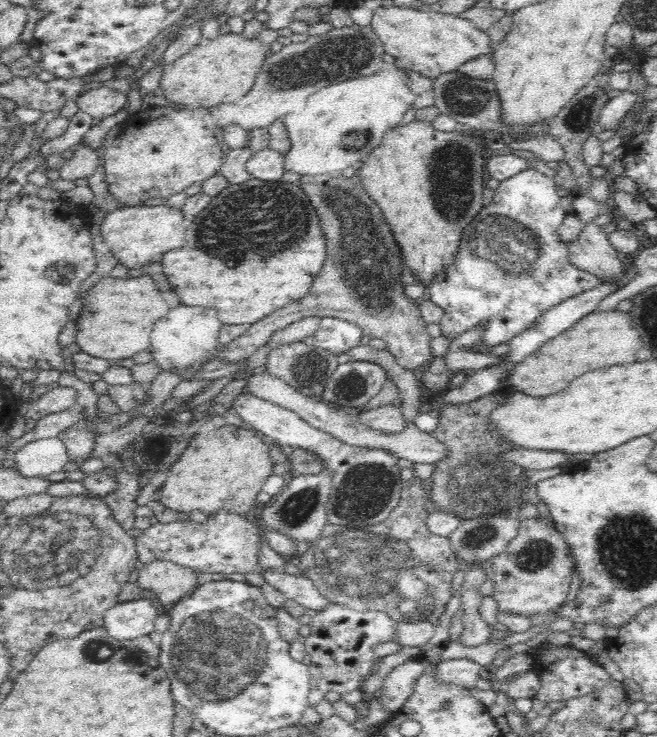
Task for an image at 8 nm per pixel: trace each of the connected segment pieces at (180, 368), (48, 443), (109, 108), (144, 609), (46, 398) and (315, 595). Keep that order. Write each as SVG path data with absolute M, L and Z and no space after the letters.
M178 306L168 312L154 325L150 337L150 352L153 360L161 370L175 370L181 380L189 383L194 378L194 372L202 368L209 360L216 359L223 347L218 343L218 331L223 322L218 319L216 309L197 306Z
M60 437L41 438L21 446L12 456L15 469L22 476L47 477L68 464L66 445Z
M102 86L82 92L75 99L79 110L87 112L92 118L105 119L120 112L128 97L127 93Z
M150 599L119 602L104 612L104 627L111 638L126 642L155 632L154 623L160 613L161 609L156 609Z
M56 387L50 392L44 393L36 401L32 402L25 414L26 432L36 426L38 420L47 414L62 412L76 402L76 389L73 387Z
M261 566L258 572L263 575L266 583L274 585L276 589L278 589L282 594L286 595L286 598L295 600L296 602L298 602L298 604L305 606L306 609L312 609L320 612L320 610L328 608L328 606L330 606L330 604L332 603L331 600L328 599L328 597L325 597L318 590L318 587L316 587L313 580L304 577L302 574L295 576L285 572L278 572L277 570L264 570L264 572L261 572Z

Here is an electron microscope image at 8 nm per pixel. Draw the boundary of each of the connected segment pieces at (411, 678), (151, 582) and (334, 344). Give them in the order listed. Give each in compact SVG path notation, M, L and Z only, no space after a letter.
M422 656L408 660L394 668L383 680L383 694L381 704L396 714L404 707L404 704L412 697L416 688L416 682L426 672L428 666L434 663L426 663Z
M155 560L138 570L136 585L156 592L161 606L177 603L199 585L197 572L169 560Z
M328 316L321 319L320 328L312 336L300 341L345 359L345 352L358 346L362 335L363 330L356 323Z

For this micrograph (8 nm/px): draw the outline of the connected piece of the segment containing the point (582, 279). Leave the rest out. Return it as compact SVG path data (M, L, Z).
M535 168L524 170L500 182L490 205L484 207L465 229L454 265L438 272L433 284L426 288L425 298L444 311L439 325L441 334L449 338L450 342L482 322L483 336L477 342L478 345L487 350L497 344L508 343L516 334L528 330L542 313L606 282L576 268L569 261L569 245L557 234L567 214L561 207L561 197L556 187L553 178L544 176Z

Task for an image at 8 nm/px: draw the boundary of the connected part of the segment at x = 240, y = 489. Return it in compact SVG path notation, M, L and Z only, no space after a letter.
M226 424L191 438L179 459L168 468L167 479L159 488L158 500L178 512L201 510L208 516L226 509L244 515L258 505L256 496L272 474L273 466L269 445L264 444L255 432Z

